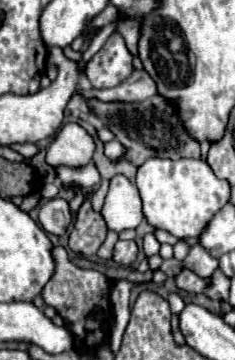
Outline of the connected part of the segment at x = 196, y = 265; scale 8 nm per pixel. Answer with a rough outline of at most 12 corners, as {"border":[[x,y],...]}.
{"border":[[202,245],[190,247],[184,267],[208,279],[218,267]]}

